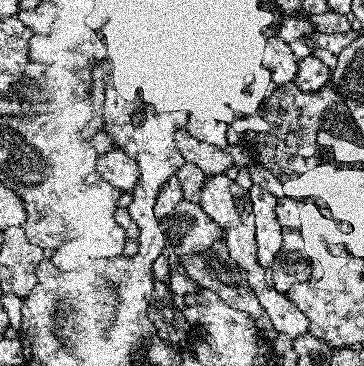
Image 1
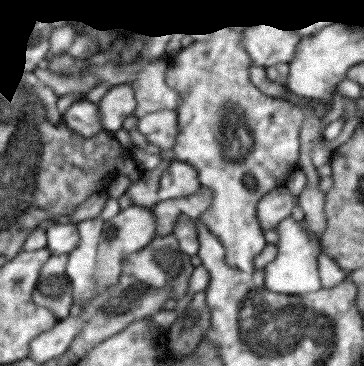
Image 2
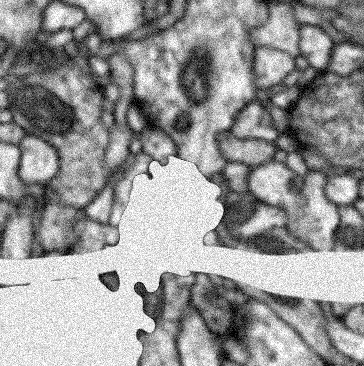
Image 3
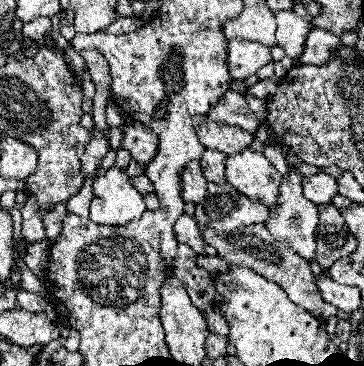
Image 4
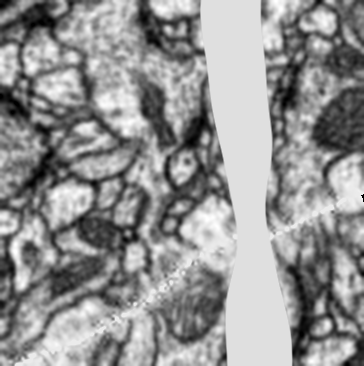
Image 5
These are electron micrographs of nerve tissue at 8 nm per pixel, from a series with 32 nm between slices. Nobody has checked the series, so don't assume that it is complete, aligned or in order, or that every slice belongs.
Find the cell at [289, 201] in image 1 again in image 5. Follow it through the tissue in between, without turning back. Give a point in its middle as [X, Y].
[3, 222]

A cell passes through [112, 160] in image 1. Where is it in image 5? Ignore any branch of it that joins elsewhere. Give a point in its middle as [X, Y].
[182, 167]

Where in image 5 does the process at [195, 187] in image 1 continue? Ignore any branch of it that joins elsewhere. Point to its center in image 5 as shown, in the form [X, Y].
[108, 190]

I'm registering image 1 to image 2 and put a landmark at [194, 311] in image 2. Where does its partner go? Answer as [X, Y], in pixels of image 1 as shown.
[163, 302]

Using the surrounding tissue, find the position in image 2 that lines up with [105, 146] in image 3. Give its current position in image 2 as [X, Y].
[327, 215]

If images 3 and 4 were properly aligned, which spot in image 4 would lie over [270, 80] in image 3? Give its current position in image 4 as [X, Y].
[247, 70]

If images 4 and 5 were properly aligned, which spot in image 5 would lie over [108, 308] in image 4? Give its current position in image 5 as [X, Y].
[194, 339]

